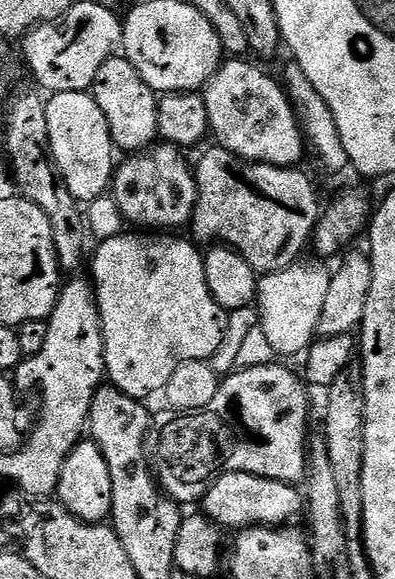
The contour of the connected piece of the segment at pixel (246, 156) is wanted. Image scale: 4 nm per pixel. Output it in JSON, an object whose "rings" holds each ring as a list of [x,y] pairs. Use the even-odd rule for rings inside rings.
{"rings":[[[228,58],[220,65],[219,71],[212,76],[211,82],[203,89],[206,102],[208,127],[211,135],[216,135],[215,143],[225,148],[242,161],[250,164],[269,164],[279,168],[295,168],[306,152],[306,135],[297,109],[289,99],[285,87],[268,72],[263,72],[259,63],[248,58]]]}

